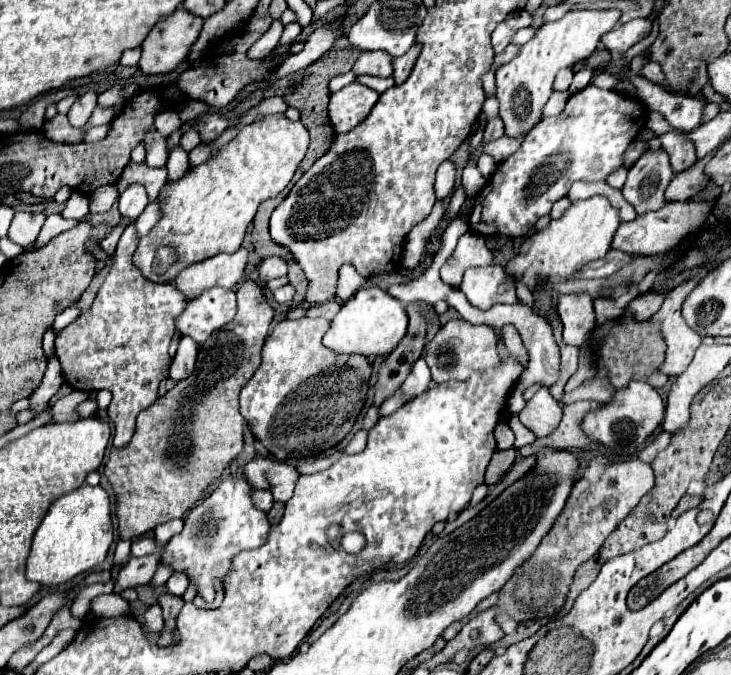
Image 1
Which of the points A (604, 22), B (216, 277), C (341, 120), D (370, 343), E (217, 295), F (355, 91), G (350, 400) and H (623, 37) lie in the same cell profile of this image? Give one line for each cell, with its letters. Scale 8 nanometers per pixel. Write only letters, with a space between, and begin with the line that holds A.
A
B
C F
D
E
G
H

